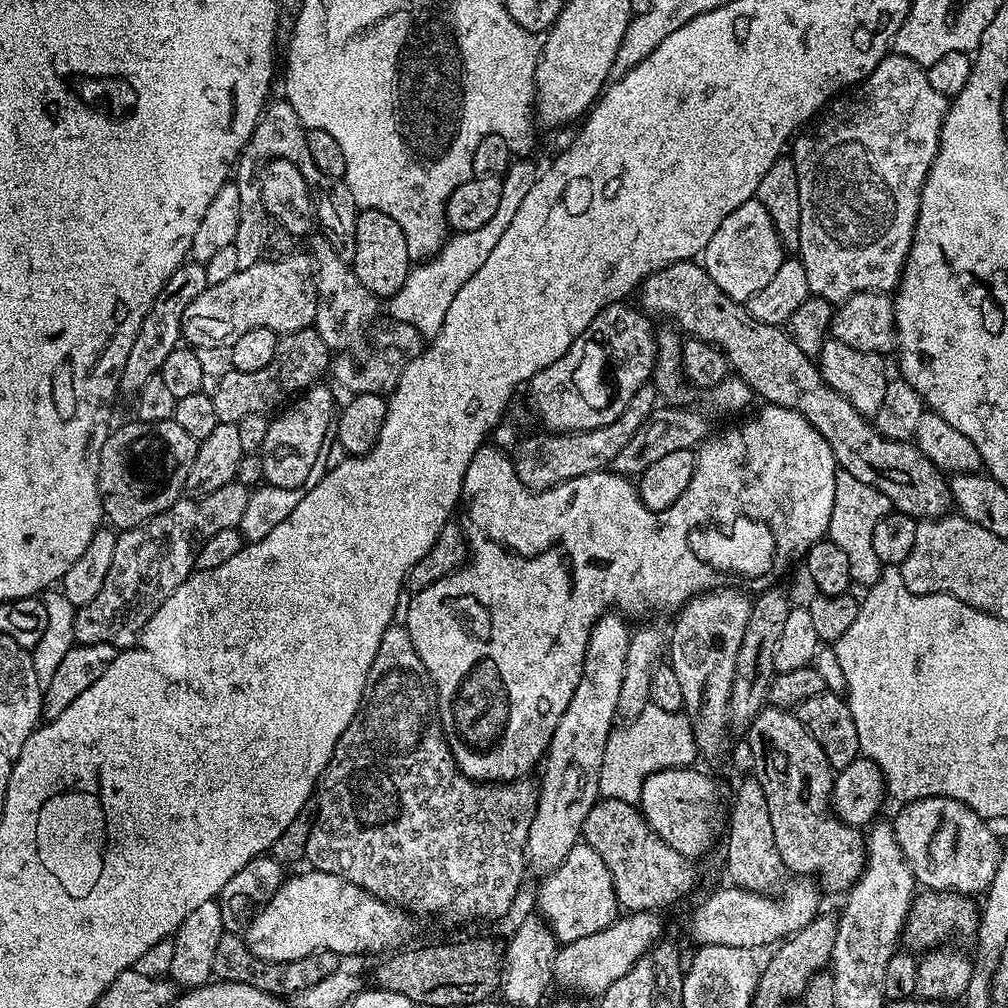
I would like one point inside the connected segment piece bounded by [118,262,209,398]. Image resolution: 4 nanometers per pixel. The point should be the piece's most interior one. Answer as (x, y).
(159, 335)

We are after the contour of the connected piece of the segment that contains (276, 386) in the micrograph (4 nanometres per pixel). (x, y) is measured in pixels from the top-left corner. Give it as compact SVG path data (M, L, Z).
M316 327L289 332L277 339L276 353L274 358L270 358L270 366L262 366L262 370L253 372L233 370L226 374L226 378L222 378L222 382L218 382L218 386L210 394L214 410L222 424L237 424L246 414L275 413L297 394L307 392L329 368L330 350L326 342L322 342Z

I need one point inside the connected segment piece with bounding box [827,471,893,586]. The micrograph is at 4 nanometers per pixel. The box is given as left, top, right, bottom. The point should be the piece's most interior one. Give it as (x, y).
(857, 507)

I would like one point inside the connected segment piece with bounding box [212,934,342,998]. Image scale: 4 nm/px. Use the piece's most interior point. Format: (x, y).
(233, 961)

